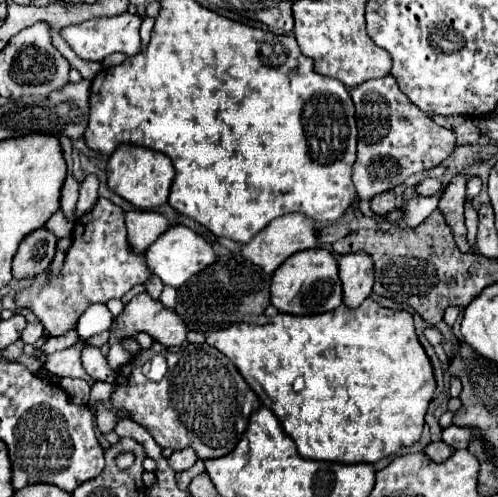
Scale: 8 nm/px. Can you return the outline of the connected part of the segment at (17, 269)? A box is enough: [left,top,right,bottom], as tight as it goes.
[13,228,57,280]

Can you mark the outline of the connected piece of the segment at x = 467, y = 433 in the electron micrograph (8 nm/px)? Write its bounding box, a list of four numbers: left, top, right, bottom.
[443,424,477,450]

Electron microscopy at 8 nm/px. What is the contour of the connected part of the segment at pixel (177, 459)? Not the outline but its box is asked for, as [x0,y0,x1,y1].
[167,448,197,472]

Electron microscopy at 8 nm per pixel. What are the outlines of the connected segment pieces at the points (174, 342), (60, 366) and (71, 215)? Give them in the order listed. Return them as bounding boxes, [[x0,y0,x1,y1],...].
[[111,292,187,348],[47,344,97,386],[61,174,79,222]]

